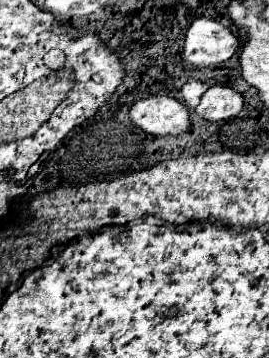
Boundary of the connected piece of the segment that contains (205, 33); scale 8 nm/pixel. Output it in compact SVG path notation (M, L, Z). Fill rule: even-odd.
M207 17L195 19L185 35L185 59L197 69L227 61L237 47L239 39L227 27Z

